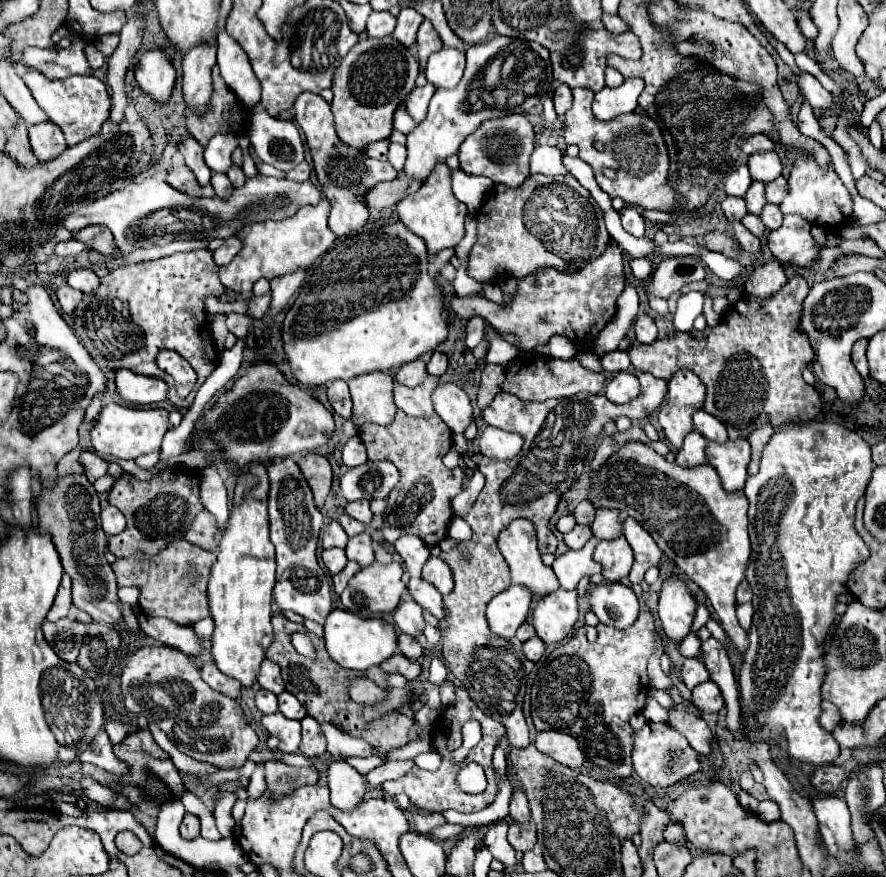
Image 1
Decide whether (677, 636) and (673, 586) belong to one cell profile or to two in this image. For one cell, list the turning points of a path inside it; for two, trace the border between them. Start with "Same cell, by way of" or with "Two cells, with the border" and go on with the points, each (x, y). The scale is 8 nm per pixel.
Same cell, by way of (667, 622)

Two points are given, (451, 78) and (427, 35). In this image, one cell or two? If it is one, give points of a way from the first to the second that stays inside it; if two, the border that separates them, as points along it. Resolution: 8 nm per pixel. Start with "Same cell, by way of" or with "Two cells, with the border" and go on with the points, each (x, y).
Two cells, with the border (423, 70), (427, 66), (429, 57), (434, 52), (441, 50), (443, 48), (443, 45)

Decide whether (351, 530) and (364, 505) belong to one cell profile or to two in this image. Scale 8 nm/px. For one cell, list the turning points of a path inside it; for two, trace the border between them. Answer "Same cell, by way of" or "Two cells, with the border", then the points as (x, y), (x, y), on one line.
Two cells, with the border (344, 510), (352, 518), (355, 518), (356, 520), (362, 522), (362, 524), (368, 526)

